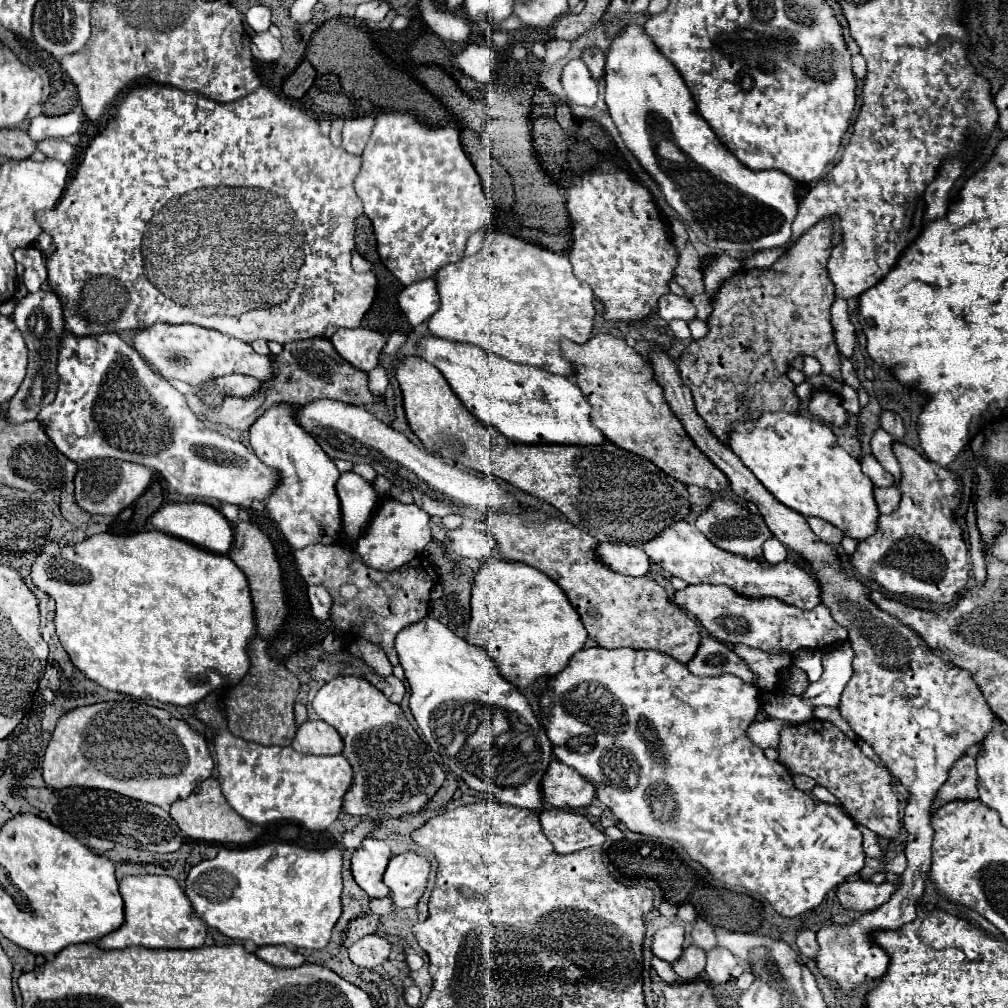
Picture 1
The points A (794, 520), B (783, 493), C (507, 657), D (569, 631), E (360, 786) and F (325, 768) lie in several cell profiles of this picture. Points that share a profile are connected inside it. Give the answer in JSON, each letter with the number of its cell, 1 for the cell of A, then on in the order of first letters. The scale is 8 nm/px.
{"A":1,"B":2,"C":3,"D":3,"E":4,"F":5}

